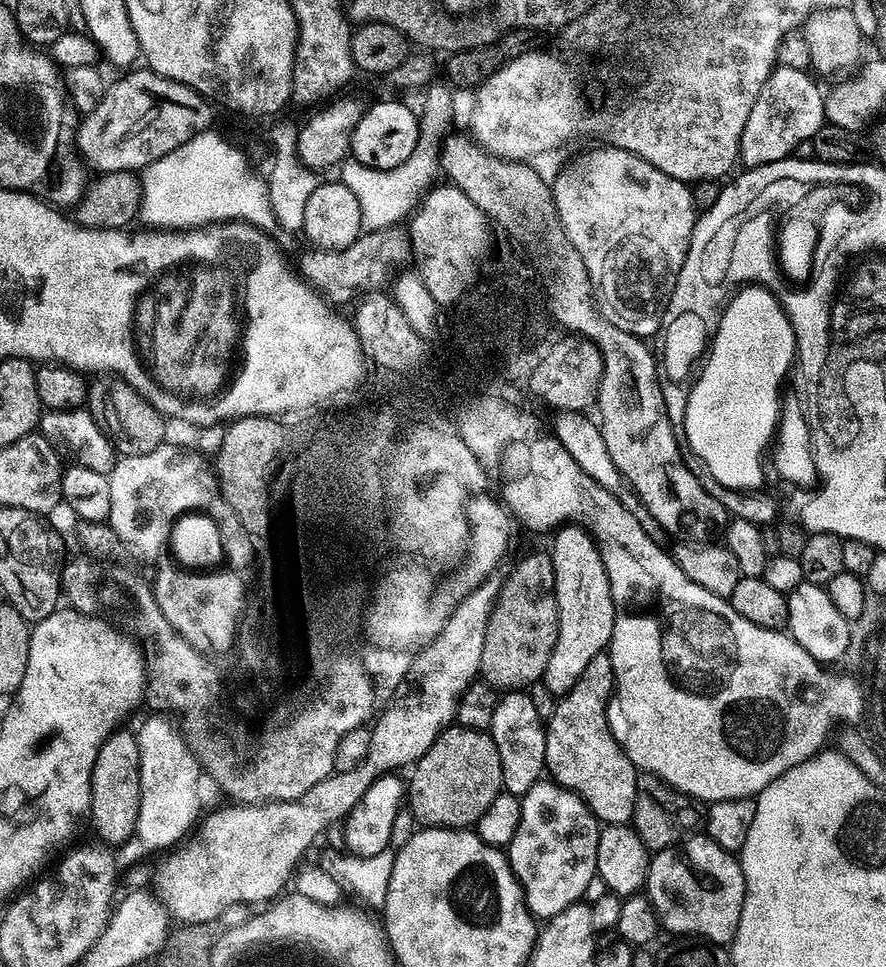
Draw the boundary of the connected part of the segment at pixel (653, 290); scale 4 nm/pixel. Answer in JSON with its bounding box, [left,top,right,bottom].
[550,146,698,338]

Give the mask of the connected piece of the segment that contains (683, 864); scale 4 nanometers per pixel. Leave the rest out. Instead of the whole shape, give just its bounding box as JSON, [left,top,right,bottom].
[646,834,746,945]

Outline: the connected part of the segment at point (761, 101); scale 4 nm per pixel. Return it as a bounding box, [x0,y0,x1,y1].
[739,64,826,168]

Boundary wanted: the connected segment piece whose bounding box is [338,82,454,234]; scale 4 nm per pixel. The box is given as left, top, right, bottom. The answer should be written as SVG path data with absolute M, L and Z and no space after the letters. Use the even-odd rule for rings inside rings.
M432 82L425 89L426 94L422 102L422 110L418 119L420 122L420 136L415 143L414 151L401 166L390 170L378 170L364 166L357 160L346 158L338 166L339 181L354 194L358 200L361 227L369 233L378 234L382 228L392 225L394 222L405 218L417 205L418 199L431 185L432 176L438 172L438 153L441 149L442 136L439 133L442 128L451 122L454 116L453 91L445 83ZM452 93L452 94L451 94Z

